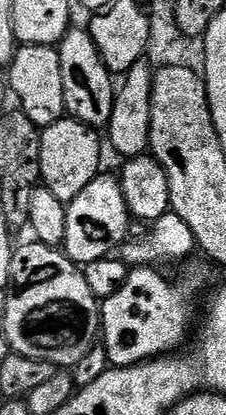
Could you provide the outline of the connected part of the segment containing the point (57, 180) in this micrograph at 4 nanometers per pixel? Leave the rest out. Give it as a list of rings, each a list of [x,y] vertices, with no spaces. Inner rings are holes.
[[[67,115],[61,121],[52,123],[47,129],[41,130],[42,142],[40,143],[40,171],[42,172],[41,184],[56,199],[69,203],[92,183],[92,179],[99,176],[102,165],[103,138],[99,130],[75,121]],[[98,137],[101,137],[98,138]]]

